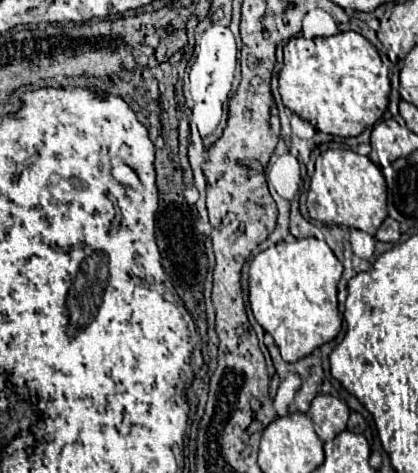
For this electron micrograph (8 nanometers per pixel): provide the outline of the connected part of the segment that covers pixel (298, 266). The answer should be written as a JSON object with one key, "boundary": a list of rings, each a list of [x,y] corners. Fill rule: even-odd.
{"boundary":[[[317,238],[279,242],[259,252],[249,268],[249,302],[255,320],[275,338],[281,358],[297,362],[337,338],[341,330],[337,284],[343,266],[333,250]]]}

